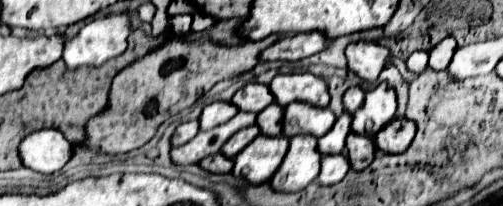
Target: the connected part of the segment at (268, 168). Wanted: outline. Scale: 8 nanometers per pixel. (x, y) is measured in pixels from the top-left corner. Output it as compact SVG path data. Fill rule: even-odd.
M259 135L249 143L237 157L233 173L247 177L249 183L263 183L273 177L275 169L281 165L289 147L289 137L269 137Z

